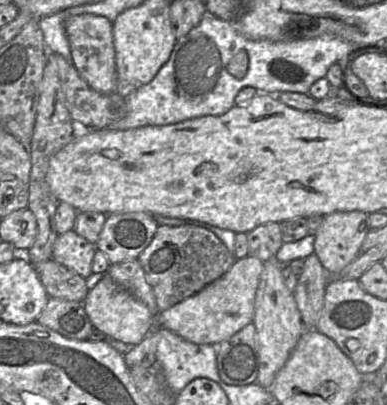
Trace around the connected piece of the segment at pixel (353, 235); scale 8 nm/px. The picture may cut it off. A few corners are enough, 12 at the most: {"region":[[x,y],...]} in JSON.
{"region":[[368,215],[324,216],[314,252],[330,277],[357,257]]}

